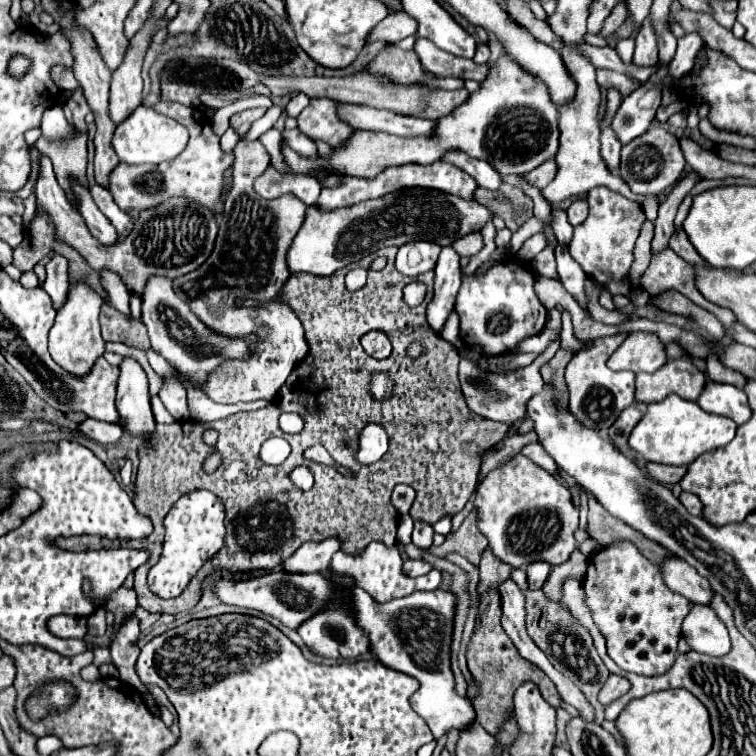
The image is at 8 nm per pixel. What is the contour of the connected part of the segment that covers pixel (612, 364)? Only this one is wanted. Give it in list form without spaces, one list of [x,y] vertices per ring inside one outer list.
[[[631,332],[621,346],[611,354],[607,366],[613,370],[631,370],[639,372],[655,372],[667,362],[663,344],[657,342],[657,336],[647,332]]]

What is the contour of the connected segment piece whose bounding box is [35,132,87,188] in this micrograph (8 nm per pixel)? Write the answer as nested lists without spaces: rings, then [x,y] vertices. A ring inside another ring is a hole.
[[[77,132],[69,144],[45,144],[45,138],[39,138],[35,148],[39,148],[45,156],[51,158],[55,176],[61,184],[61,188],[69,188],[69,172],[73,176],[81,176],[85,180],[85,168],[87,168],[87,134]]]

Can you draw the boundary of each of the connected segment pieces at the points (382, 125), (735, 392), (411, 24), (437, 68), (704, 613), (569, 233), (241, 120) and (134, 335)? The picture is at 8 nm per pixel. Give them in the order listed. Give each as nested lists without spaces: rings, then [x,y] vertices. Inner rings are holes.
[[[339,104],[339,118],[361,130],[379,130],[397,136],[429,136],[435,130],[435,122],[431,120],[401,116],[391,110],[355,104]]]
[[[709,380],[699,396],[699,406],[705,412],[713,412],[719,416],[727,416],[735,420],[737,424],[743,424],[749,420],[751,408],[747,404],[747,396],[741,388],[725,382],[713,382]]]
[[[405,12],[389,14],[369,32],[369,36],[365,40],[365,46],[375,44],[375,42],[393,44],[397,40],[403,40],[403,38],[415,34],[415,32],[417,32],[417,22],[409,14],[405,14]]]
[[[417,38],[415,40],[415,52],[421,60],[421,64],[433,72],[439,78],[445,76],[453,76],[453,78],[463,78],[463,80],[477,80],[483,82],[489,74],[489,66],[487,64],[475,64],[473,60],[467,58],[457,58],[441,48],[437,48],[431,40],[427,38]]]
[[[693,604],[683,620],[683,638],[691,650],[707,656],[725,656],[731,648],[725,624],[711,606]]]
[[[553,208],[553,230],[555,236],[559,240],[559,244],[569,244],[569,240],[573,238],[573,226],[567,220],[567,212],[561,208]]]
[[[249,108],[249,110],[243,110],[241,114],[235,114],[231,118],[231,124],[237,128],[239,134],[243,134],[251,126],[251,122],[257,120],[257,118],[261,118],[263,114],[265,114],[265,108]]]
[[[103,304],[101,308],[101,334],[103,340],[111,340],[111,342],[123,342],[127,346],[135,346],[141,350],[149,350],[149,336],[145,332],[145,324],[141,324],[139,320],[119,314],[115,308],[109,308],[107,304]]]

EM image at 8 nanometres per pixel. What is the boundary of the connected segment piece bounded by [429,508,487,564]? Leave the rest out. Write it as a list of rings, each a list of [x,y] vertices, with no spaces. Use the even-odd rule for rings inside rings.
[[[475,508],[469,512],[469,516],[463,520],[463,524],[447,534],[447,542],[443,542],[439,548],[431,546],[429,552],[435,556],[447,556],[449,552],[457,552],[465,556],[469,562],[479,564],[481,552],[487,548],[487,538],[485,534],[477,528],[477,512]]]

